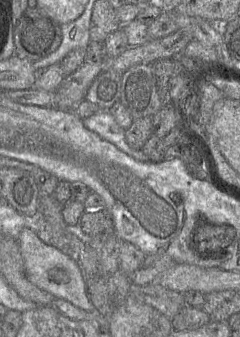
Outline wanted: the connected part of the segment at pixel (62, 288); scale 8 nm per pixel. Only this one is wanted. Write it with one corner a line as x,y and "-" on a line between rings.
24,228
18,236
20,252
28,280
53,298
64,299
84,311
93,311
94,306
87,294
86,278
77,263
58,248
44,243
34,230

